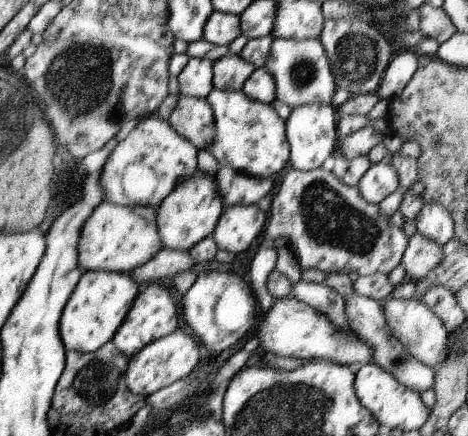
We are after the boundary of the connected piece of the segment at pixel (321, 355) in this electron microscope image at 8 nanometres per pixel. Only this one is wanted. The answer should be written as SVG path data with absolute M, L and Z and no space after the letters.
M292 294L284 300L274 300L274 306L268 310L266 315L261 314L260 319L262 322L255 331L255 336L266 352L274 352L278 357L300 358L303 362L326 360L340 365L372 361L370 346L366 346L354 330L344 332L336 328L324 314L296 300Z

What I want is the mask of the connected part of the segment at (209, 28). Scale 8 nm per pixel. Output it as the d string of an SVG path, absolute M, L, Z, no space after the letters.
M214 11L204 25L203 39L218 46L227 46L241 35L238 15Z

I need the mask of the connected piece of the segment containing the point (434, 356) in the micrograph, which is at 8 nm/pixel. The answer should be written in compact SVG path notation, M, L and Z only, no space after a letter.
M412 298L388 300L383 305L388 328L392 330L392 335L404 345L405 350L411 356L433 368L440 366L447 359L449 353L446 346L450 344L450 333L440 318L422 300Z

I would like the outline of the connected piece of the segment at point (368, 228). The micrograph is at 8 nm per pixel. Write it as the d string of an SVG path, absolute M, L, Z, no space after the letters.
M322 167L306 172L291 169L280 182L280 188L271 201L268 217L269 225L264 232L266 238L274 241L286 238L302 270L316 268L326 275L330 273L348 275L350 272L357 272L359 276L374 272L390 274L401 264L408 244L408 236L404 234L404 229L394 226L388 216L382 214L379 205L366 202L357 186L344 184L332 171L326 171Z

